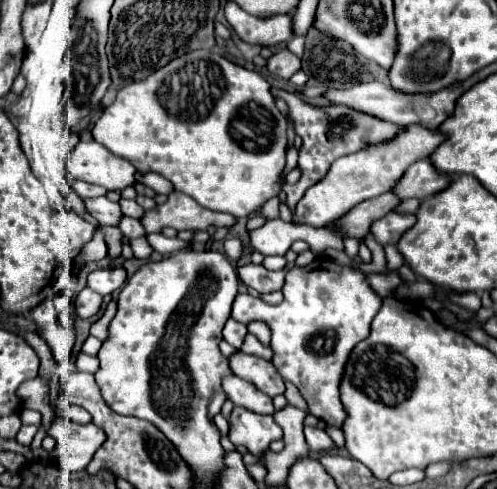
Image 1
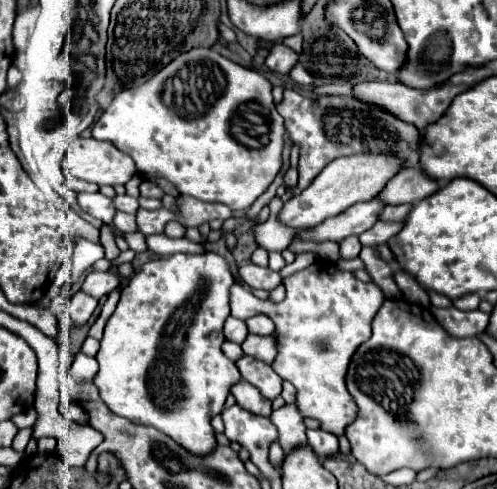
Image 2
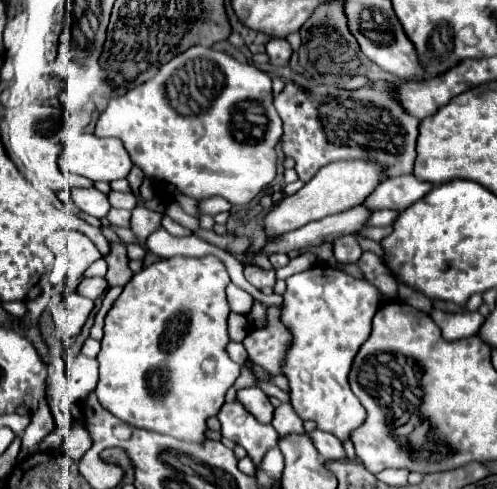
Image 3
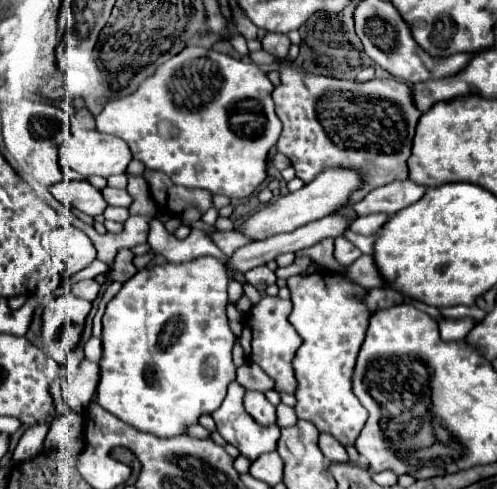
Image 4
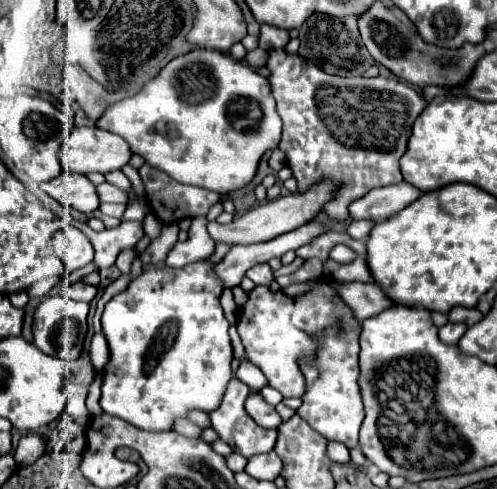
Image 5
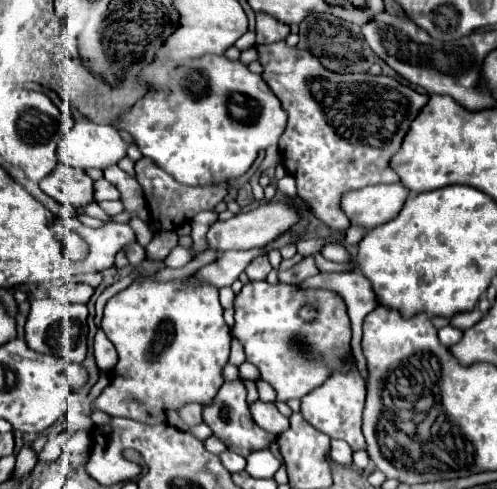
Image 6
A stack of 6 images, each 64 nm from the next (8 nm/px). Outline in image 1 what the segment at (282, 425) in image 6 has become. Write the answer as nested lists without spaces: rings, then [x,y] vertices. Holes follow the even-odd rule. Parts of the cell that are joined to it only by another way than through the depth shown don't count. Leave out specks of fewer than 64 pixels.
[[[228,376],[224,380],[224,392],[228,394],[228,398],[242,408],[248,408],[252,412],[258,414],[272,414],[274,406],[272,406],[272,398],[262,394],[256,386],[252,386],[250,382],[238,378],[238,376]]]

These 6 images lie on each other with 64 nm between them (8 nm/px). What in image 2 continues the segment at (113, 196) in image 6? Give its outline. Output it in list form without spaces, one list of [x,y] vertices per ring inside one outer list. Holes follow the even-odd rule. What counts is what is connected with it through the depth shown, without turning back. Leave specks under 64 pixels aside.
[[[122,194],[122,196],[114,196],[114,206],[116,210],[122,210],[122,212],[130,212],[130,214],[136,214],[138,210],[138,200],[128,196],[128,194]]]

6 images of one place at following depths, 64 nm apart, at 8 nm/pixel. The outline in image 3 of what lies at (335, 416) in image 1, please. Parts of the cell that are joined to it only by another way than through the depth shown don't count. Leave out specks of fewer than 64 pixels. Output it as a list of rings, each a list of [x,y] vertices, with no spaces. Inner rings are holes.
[[[316,264],[306,272],[294,274],[286,278],[286,292],[284,292],[284,306],[282,306],[282,322],[294,334],[292,348],[284,362],[284,374],[290,382],[290,396],[292,408],[302,420],[312,420],[318,424],[320,430],[338,436],[338,440],[350,440],[352,432],[360,428],[366,420],[366,410],[360,400],[352,394],[348,384],[348,372],[352,368],[354,356],[366,336],[370,334],[370,322],[380,306],[380,292],[368,284],[366,280],[352,278],[328,264]],[[230,284],[226,288],[226,294],[228,294],[228,304],[230,304],[232,312],[238,312],[238,314],[248,314],[250,312],[254,298],[248,292],[238,288],[236,284]]]

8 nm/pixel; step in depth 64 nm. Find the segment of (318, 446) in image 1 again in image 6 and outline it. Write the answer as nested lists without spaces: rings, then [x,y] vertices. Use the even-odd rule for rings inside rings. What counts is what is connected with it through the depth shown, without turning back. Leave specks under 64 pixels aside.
[[[332,440],[330,458],[342,466],[352,466],[352,448],[344,440]]]

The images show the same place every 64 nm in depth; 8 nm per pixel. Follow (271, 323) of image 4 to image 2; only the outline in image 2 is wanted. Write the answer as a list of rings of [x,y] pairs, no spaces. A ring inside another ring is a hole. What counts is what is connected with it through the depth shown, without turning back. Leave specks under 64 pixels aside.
[[[248,334],[246,340],[242,342],[242,350],[252,358],[262,360],[264,364],[272,364],[274,358],[278,356],[278,342],[274,334],[268,334],[268,336]]]

